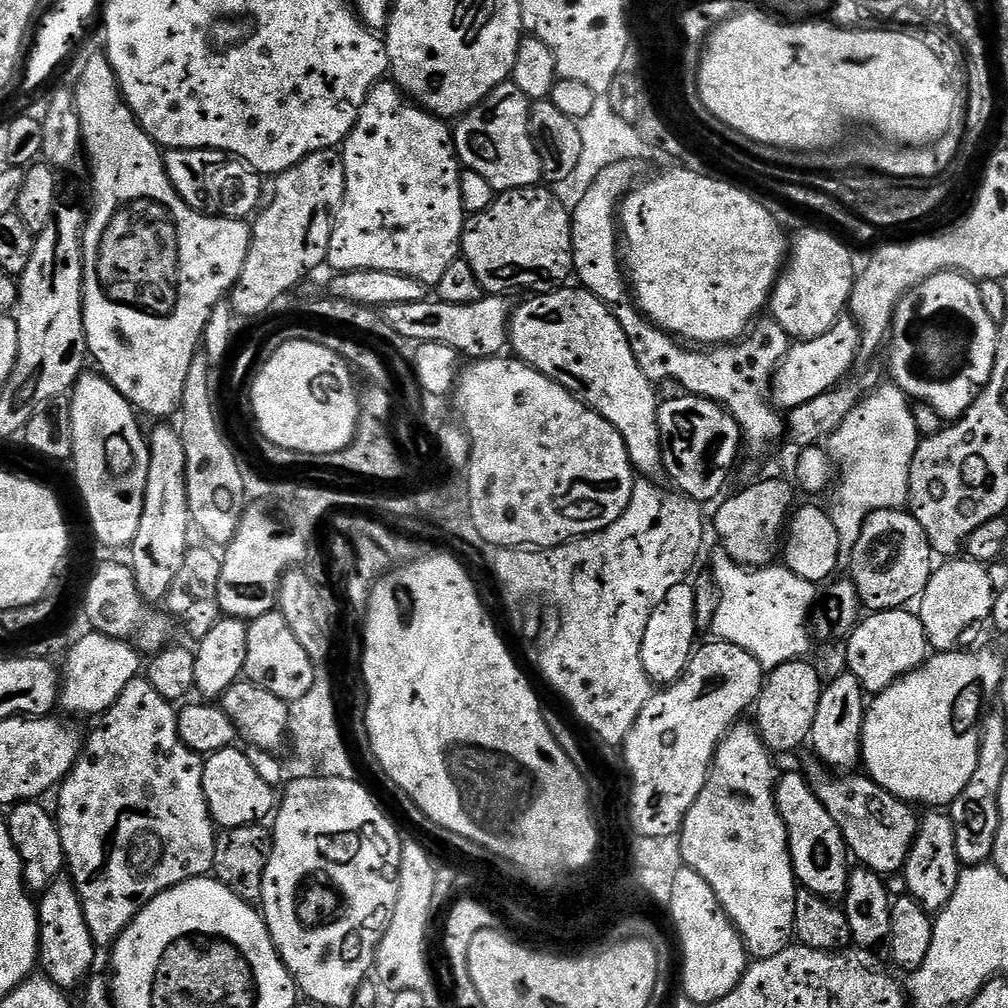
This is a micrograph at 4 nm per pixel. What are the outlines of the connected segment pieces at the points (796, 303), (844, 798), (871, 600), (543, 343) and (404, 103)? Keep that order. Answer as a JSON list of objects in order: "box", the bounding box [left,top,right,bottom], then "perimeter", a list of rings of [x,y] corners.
[{"box":[770,228,858,342],"perimeter":[[[808,228],[800,232],[790,244],[790,251],[786,257],[786,263],[782,271],[776,277],[776,285],[772,287],[772,298],[770,301],[770,316],[786,330],[789,341],[799,342],[801,340],[813,340],[822,338],[826,330],[830,330],[845,315],[848,299],[854,290],[854,282],[858,264],[852,261],[852,252],[836,236],[823,232],[820,228]]]},{"box":[806,762,917,878],"perimeter":[[[812,762],[812,765],[806,768],[806,775],[808,783],[816,791],[816,797],[822,802],[822,806],[826,806],[826,810],[830,810],[830,818],[834,818],[834,822],[840,826],[844,841],[848,844],[849,853],[855,859],[857,856],[860,859],[857,861],[863,867],[869,868],[871,872],[877,872],[879,876],[888,878],[891,877],[891,872],[899,873],[903,869],[916,837],[917,809],[907,800],[900,800],[894,794],[882,790],[882,786],[875,784],[866,774],[859,774],[860,776],[852,776],[856,774],[833,774],[825,765]]]},{"box":[846,508,934,613],"perimeter":[[[895,508],[894,510],[878,510],[874,514],[870,514],[864,520],[862,534],[858,534],[858,542],[854,542],[854,550],[847,557],[846,568],[847,564],[849,570],[852,571],[852,573],[850,573],[850,579],[854,587],[858,590],[861,605],[863,605],[863,607],[867,609],[869,613],[885,612],[891,608],[902,608],[911,605],[911,600],[913,603],[913,601],[923,594],[923,591],[926,590],[927,583],[930,582],[930,578],[934,569],[934,553],[932,551],[932,547],[930,547],[928,544],[928,539],[922,530],[922,526],[918,526],[918,522],[912,517],[911,511],[901,510],[899,508]]]},{"box":[508,286,665,481],"perimeter":[[[565,286],[557,292],[536,294],[525,300],[528,300],[525,304],[515,305],[508,326],[510,348],[516,351],[513,353],[534,370],[546,374],[546,378],[558,382],[567,392],[579,398],[587,408],[594,409],[599,416],[606,418],[606,422],[610,422],[610,426],[614,426],[614,430],[622,434],[622,442],[626,442],[633,469],[643,479],[659,481],[665,475],[662,438],[658,426],[661,401],[656,400],[656,392],[652,389],[655,388],[653,381],[648,380],[642,370],[638,370],[634,350],[630,350],[629,339],[617,319],[597,296],[579,286]]]},{"box":[327,79,466,286],"perimeter":[[[391,79],[379,80],[370,90],[366,102],[356,119],[351,134],[344,139],[342,155],[344,158],[344,169],[346,170],[346,186],[344,187],[344,199],[338,205],[338,211],[334,216],[332,225],[332,237],[328,247],[327,267],[333,273],[353,272],[354,270],[390,270],[394,274],[406,274],[417,280],[419,284],[434,286],[442,282],[442,274],[461,255],[460,239],[464,233],[464,221],[466,213],[462,206],[462,190],[460,189],[460,174],[462,165],[459,156],[456,155],[456,142],[454,132],[448,128],[441,117],[435,116],[433,112],[426,111],[419,104],[405,96],[396,83]]]}]

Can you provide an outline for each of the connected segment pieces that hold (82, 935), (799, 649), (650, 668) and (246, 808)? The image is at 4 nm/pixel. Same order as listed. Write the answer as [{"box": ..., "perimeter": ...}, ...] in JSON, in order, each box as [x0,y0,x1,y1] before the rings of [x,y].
[{"box":[36,879,98,990],"perimeter":[[[71,879],[55,880],[45,892],[39,893],[36,905],[38,922],[40,923],[40,946],[38,949],[38,968],[46,979],[54,982],[54,986],[65,990],[79,989],[93,975],[92,967],[96,964],[98,949],[94,938],[90,934],[90,926],[86,926],[86,918],[82,914],[82,902]]]},{"box":[710,554,818,670],"perimeter":[[[717,554],[713,558],[712,569],[710,569],[712,581],[718,590],[718,608],[714,610],[711,635],[716,635],[713,637],[717,641],[733,644],[746,650],[765,670],[777,668],[786,662],[809,655],[814,644],[813,637],[810,635],[810,617],[818,604],[817,585],[812,584],[806,578],[798,578],[798,574],[787,570],[772,572],[769,576],[768,571],[767,567],[745,568],[743,564],[738,564],[723,554]]]},{"box":[642,582,698,686],"perimeter":[[[685,582],[674,586],[658,602],[658,610],[650,614],[650,623],[646,626],[646,635],[642,637],[642,666],[653,685],[667,686],[680,679],[688,670],[688,663],[692,660],[692,653],[697,647],[698,629],[696,627],[696,611],[694,610],[695,587]]]},{"box":[202,747,278,829],"perimeter":[[[239,747],[223,748],[211,753],[204,761],[202,786],[206,794],[208,809],[212,815],[212,823],[221,829],[250,826],[268,819],[278,807],[278,792],[271,784],[267,784],[250,766],[247,751]]]}]

